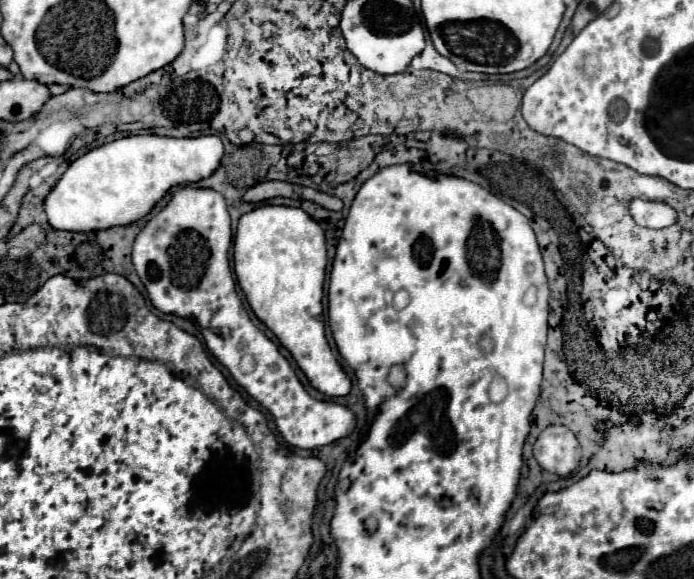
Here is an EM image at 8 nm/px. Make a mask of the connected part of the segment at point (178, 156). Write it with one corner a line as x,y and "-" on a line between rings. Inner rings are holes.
126,136
94,148
68,166
46,196
46,216
52,228
70,232
128,226
150,214
172,186
196,184
216,172
224,156
218,136
158,138

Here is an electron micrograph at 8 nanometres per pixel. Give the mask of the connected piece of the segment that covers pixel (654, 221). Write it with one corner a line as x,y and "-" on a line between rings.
634,198
630,202
630,214
636,220
636,224
646,228
664,228
676,220
674,208
670,208
664,202
648,202

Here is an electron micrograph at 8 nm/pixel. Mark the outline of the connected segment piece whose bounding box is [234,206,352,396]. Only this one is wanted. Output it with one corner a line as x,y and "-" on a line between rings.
258,206
238,220
234,240
234,272
252,312
294,356
310,384
326,396
346,396
352,388
324,338
322,286
326,276
326,236
304,210
290,206

